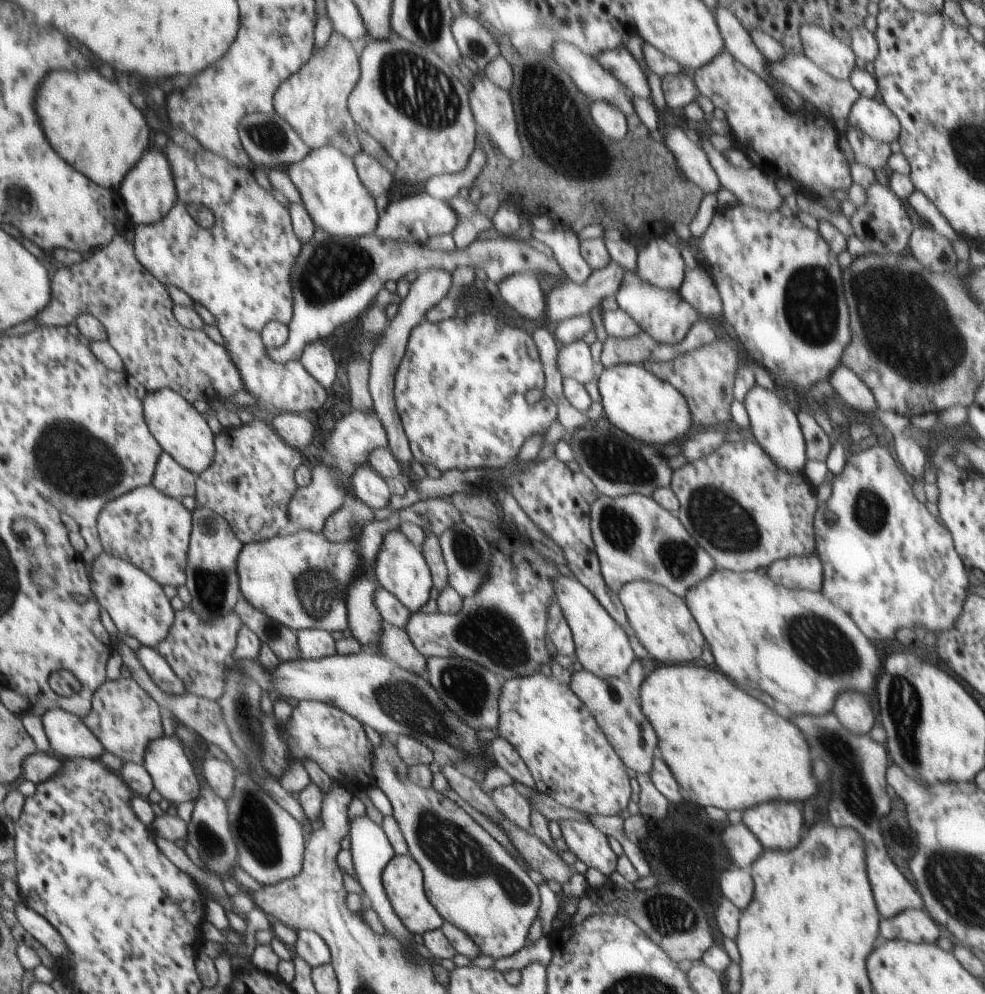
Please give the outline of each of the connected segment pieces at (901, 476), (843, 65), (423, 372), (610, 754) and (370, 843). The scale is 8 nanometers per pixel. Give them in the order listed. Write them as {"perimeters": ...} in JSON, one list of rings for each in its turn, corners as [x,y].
{"perimeters":[[[[868,448],[860,449],[855,453],[847,451],[847,459],[842,472],[834,475],[831,480],[832,493],[827,502],[819,502],[817,506],[815,518],[815,530],[817,534],[816,552],[818,558],[824,566],[824,578],[826,584],[832,584],[832,580],[836,580],[836,584],[826,586],[826,598],[828,592],[830,598],[840,600],[842,596],[842,610],[846,610],[846,614],[850,614],[850,618],[854,618],[854,622],[858,622],[858,626],[862,626],[862,630],[866,630],[868,638],[874,640],[890,640],[894,638],[898,628],[910,628],[910,626],[926,626],[928,630],[940,633],[941,630],[954,628],[957,618],[960,617],[961,610],[964,608],[964,598],[966,598],[966,586],[968,586],[968,574],[966,568],[962,564],[962,559],[957,550],[954,550],[953,538],[950,531],[943,524],[939,524],[935,516],[926,510],[924,504],[920,504],[917,498],[912,494],[912,484],[908,482],[906,474],[900,470],[898,462],[894,460],[894,456],[886,450],[886,448]]],[[[815,24],[802,25],[799,30],[803,54],[824,72],[841,81],[852,76],[856,52],[824,27]]],[[[474,312],[466,318],[454,317],[437,323],[426,320],[412,329],[406,356],[396,372],[394,400],[407,436],[413,459],[420,464],[432,464],[440,472],[468,470],[482,464],[500,468],[518,456],[521,446],[530,437],[546,432],[556,420],[556,404],[540,400],[538,410],[526,402],[526,392],[544,388],[544,370],[538,360],[538,348],[532,336],[506,324],[492,314]]],[[[549,672],[513,678],[504,681],[502,686],[496,732],[521,754],[536,781],[534,789],[566,808],[587,815],[618,815],[618,812],[626,810],[630,802],[630,780],[626,766],[598,726],[597,719],[592,717],[573,689],[558,682]]],[[[368,816],[358,817],[353,819],[350,825],[350,840],[351,840],[351,855],[355,868],[355,876],[364,889],[364,898],[367,906],[374,909],[378,918],[382,921],[386,928],[386,933],[396,937],[409,953],[415,953],[410,946],[410,940],[413,939],[411,932],[405,927],[405,923],[397,915],[397,911],[393,909],[389,895],[385,892],[384,887],[384,870],[389,862],[396,856],[394,847],[387,837],[387,833],[383,828],[380,828],[376,823],[368,818]]]]}

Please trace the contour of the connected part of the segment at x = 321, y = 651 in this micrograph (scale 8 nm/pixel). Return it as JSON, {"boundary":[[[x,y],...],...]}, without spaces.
{"boundary":[[[322,629],[297,631],[302,656],[305,659],[325,659],[338,655],[339,635]]]}

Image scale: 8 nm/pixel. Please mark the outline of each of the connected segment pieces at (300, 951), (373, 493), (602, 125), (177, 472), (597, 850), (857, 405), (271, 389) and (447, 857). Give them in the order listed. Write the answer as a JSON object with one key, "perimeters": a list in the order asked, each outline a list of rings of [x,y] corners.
{"perimeters":[[[[304,929],[298,932],[297,954],[313,969],[333,962],[330,945],[316,931]]],[[[368,463],[356,467],[351,478],[351,488],[354,496],[372,510],[373,508],[383,508],[390,496],[384,480]]],[[[594,101],[590,107],[590,114],[596,126],[610,138],[622,140],[626,134],[626,114],[616,105],[608,101]]],[[[164,453],[157,466],[157,476],[153,484],[171,497],[182,500],[198,494],[198,479],[200,475],[186,468],[170,453]]],[[[568,819],[560,823],[566,844],[586,866],[610,876],[616,870],[616,854],[608,846],[608,838],[592,823]]],[[[840,364],[833,373],[830,373],[829,380],[832,388],[838,392],[838,396],[844,402],[848,402],[852,409],[866,412],[867,416],[873,416],[877,410],[875,396],[853,370]]],[[[240,324],[238,334],[223,332],[225,345],[234,362],[243,374],[246,389],[255,396],[259,403],[265,406],[275,406],[282,411],[294,411],[307,415],[315,415],[318,409],[328,404],[326,388],[309,372],[302,361],[278,362],[265,343],[263,331],[252,330],[249,326]]],[[[381,736],[381,744],[374,751],[375,763],[373,765],[373,775],[375,778],[374,785],[383,790],[384,794],[389,798],[393,808],[394,818],[398,821],[403,837],[407,842],[409,854],[421,865],[424,872],[424,888],[428,900],[432,906],[440,912],[440,916],[447,920],[448,924],[454,925],[469,934],[474,942],[480,944],[481,951],[486,956],[493,956],[496,960],[509,957],[516,954],[519,950],[526,950],[526,942],[530,942],[530,934],[534,934],[534,926],[538,926],[538,914],[542,914],[542,886],[538,882],[534,882],[534,878],[530,878],[530,869],[520,858],[510,853],[510,846],[502,846],[502,842],[498,842],[498,838],[493,838],[478,822],[472,819],[472,816],[441,792],[432,787],[424,787],[417,784],[409,778],[409,764],[401,757],[397,746],[390,744],[386,737]]]]}

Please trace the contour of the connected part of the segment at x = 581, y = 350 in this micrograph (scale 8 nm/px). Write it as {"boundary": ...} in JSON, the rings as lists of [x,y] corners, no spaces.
{"boundary":[[[582,339],[560,348],[557,365],[563,377],[572,377],[583,385],[596,380],[590,347]]]}

